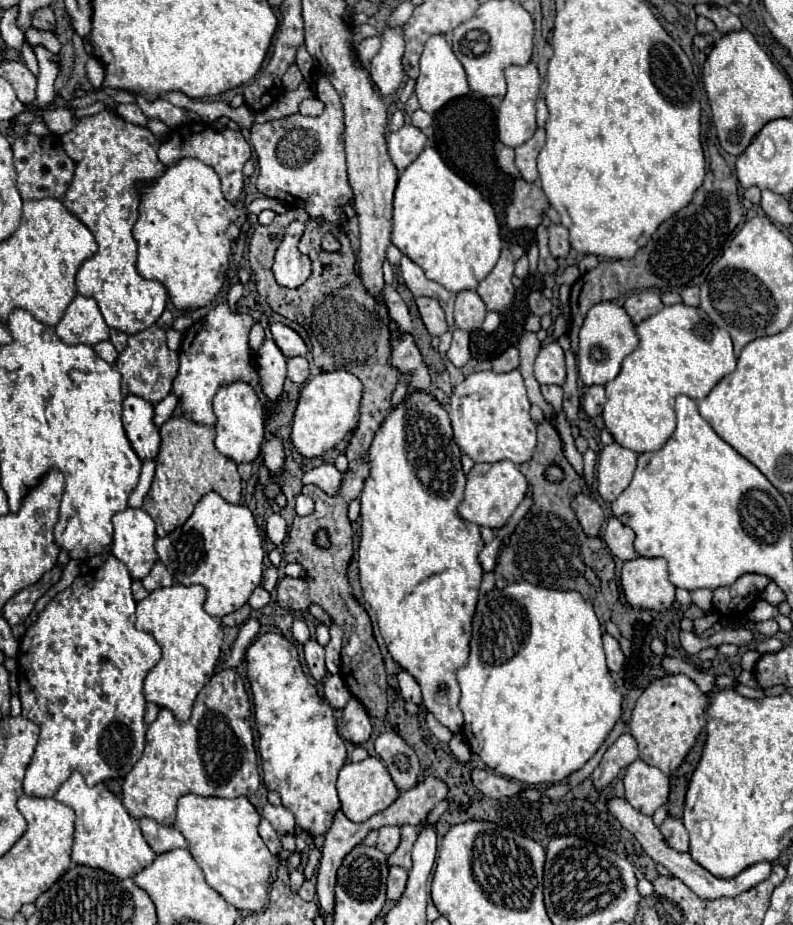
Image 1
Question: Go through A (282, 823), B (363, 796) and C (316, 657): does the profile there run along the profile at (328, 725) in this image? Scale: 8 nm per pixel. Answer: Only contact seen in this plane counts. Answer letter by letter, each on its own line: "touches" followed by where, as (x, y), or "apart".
A: touches (291, 813)
B: touches (336, 786)
C: touches (303, 663)

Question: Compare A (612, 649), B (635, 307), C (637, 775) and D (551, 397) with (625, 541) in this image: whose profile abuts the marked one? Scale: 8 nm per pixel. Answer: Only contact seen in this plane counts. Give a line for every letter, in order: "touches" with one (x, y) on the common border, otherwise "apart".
A: apart
B: apart
C: apart
D: apart

